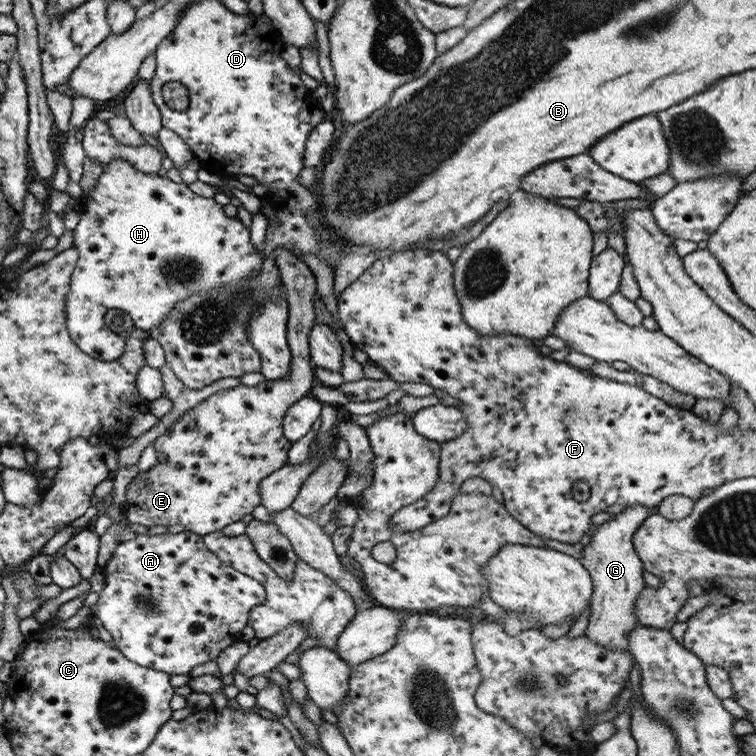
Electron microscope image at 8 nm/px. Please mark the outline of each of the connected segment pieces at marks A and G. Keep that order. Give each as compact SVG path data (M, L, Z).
M191 531L149 536L140 534L117 543L110 556L101 568L105 581L97 601L91 604L91 617L125 659L168 676L188 675L193 667L215 661L239 636L248 622L249 610L265 600L263 586L224 565L207 550L202 537Z
M639 504L627 506L621 512L609 516L606 522L597 527L590 541L583 546L581 557L578 559L589 573L593 585L584 638L610 652L628 651L627 634L629 630L639 627L633 615L633 604L637 600L637 594L646 585L641 575L644 568L633 550L631 537L641 525L641 521L652 514L652 509L653 507Z

